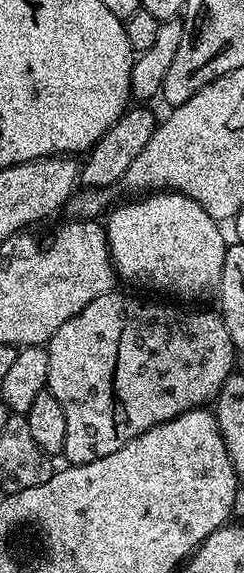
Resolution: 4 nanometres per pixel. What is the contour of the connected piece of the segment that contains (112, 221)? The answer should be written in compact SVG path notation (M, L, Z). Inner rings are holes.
M163 190L133 199L136 199L133 203L124 203L107 212L108 253L117 276L140 287L153 287L156 291L169 291L172 295L185 295L188 299L196 299L207 291L215 292L220 286L226 246L226 238L220 232L221 224L217 219L210 217L198 201L181 195L179 191Z

